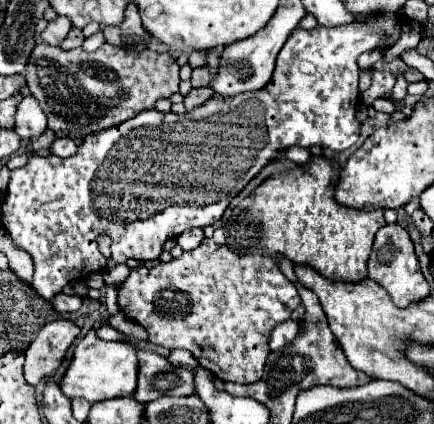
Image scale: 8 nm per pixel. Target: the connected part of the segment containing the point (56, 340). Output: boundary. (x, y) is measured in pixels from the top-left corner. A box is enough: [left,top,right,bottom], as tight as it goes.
[25,321,79,385]

